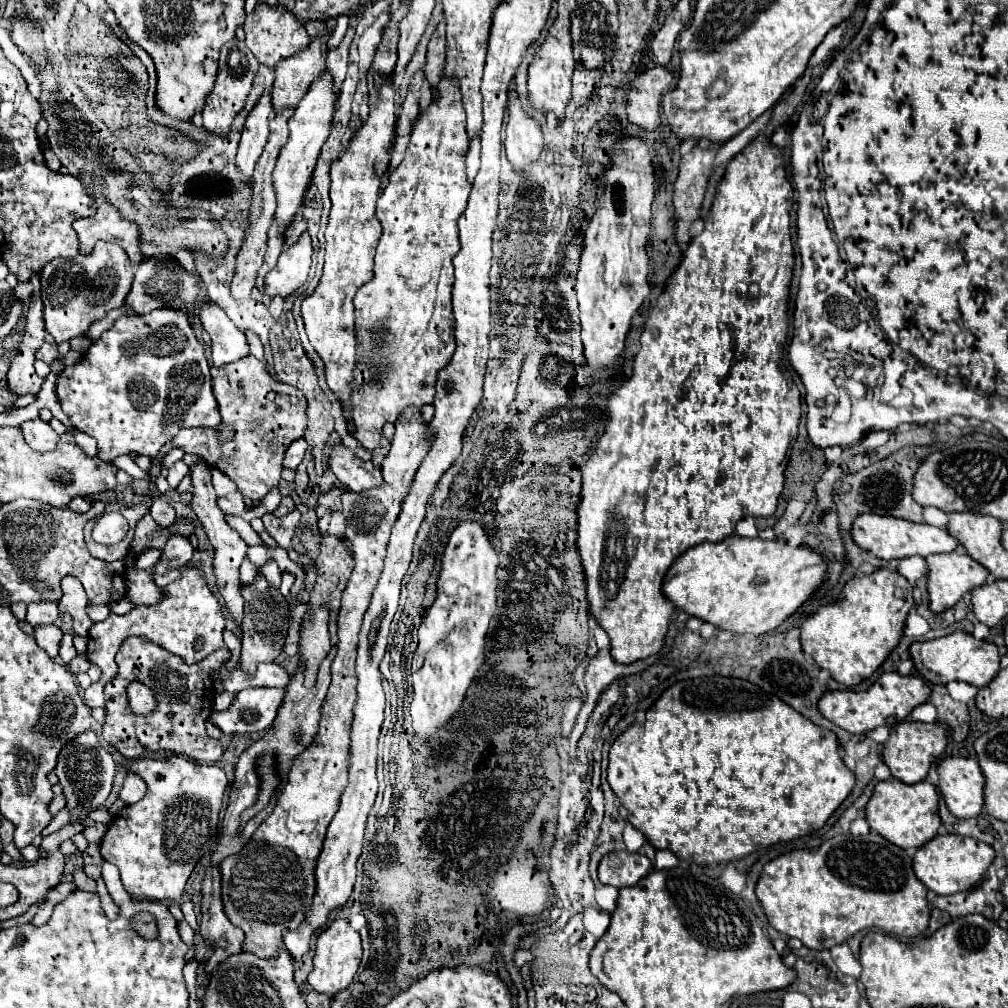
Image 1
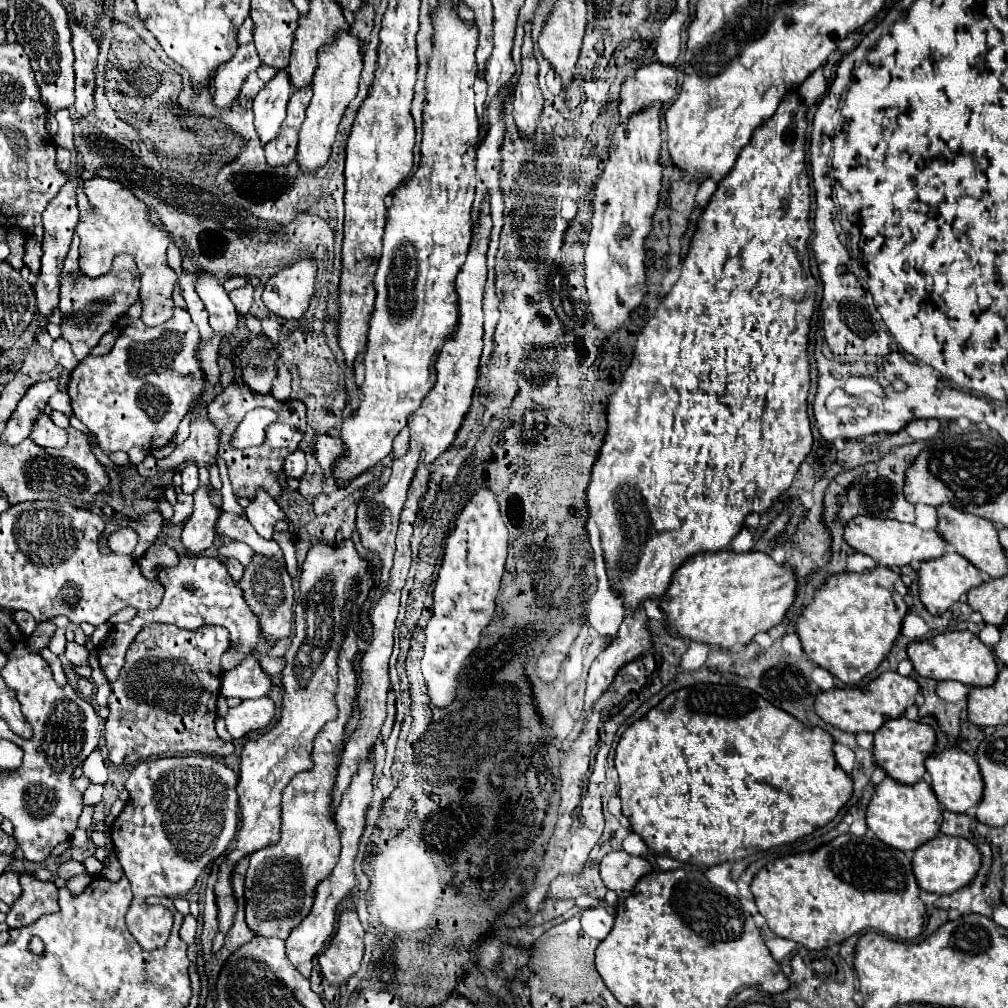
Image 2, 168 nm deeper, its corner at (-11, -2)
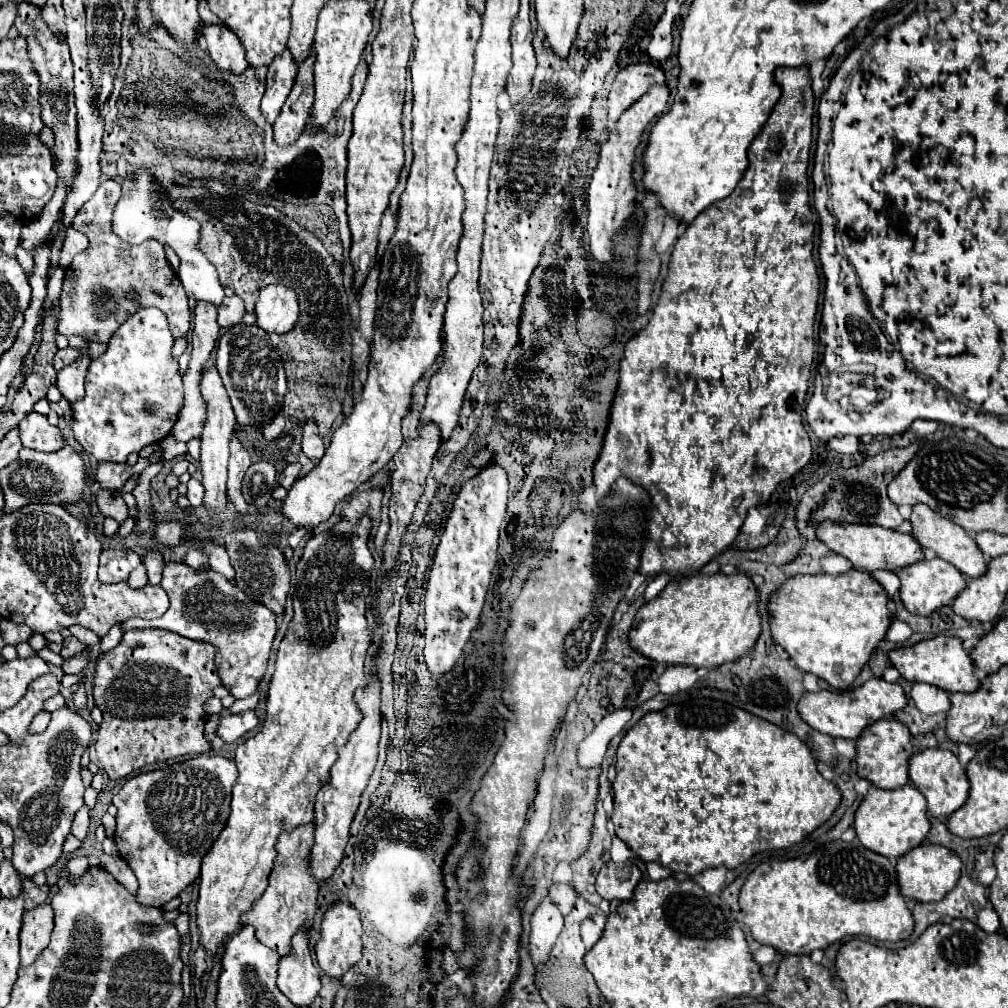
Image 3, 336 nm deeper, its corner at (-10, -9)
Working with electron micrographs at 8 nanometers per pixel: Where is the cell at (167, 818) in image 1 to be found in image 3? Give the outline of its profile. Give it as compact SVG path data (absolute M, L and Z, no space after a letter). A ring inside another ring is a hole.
M197 756L163 770L137 774L129 778L125 786L113 796L113 804L117 808L115 844L121 858L129 864L139 880L137 902L147 906L163 906L199 878L199 858L211 848L213 840L225 828L229 816L231 786L235 780L237 768L233 760L223 756Z

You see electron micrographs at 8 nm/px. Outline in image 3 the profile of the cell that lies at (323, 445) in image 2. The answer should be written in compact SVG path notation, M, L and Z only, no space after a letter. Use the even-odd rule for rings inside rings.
M307 418L305 424L303 424L303 454L311 460L321 460L325 448L323 448L323 440L319 436L319 430L317 430L317 424L313 418Z

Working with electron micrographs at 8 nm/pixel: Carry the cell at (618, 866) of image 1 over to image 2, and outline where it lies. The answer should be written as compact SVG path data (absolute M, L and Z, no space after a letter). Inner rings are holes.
M612 851L600 863L600 875L612 891L632 891L632 887L652 871L652 865L644 857L632 857L626 851Z

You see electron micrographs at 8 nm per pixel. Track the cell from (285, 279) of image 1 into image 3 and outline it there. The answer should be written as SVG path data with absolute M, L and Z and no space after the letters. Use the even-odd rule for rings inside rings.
M265 286L255 302L257 326L271 334L289 332L299 318L299 302L287 286Z

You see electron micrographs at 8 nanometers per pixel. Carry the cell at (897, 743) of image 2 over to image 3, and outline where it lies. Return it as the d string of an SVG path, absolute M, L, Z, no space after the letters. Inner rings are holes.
M877 720L869 724L861 736L857 738L857 754L855 754L855 772L875 784L877 788L897 788L905 786L907 780L907 762L913 754L911 734L905 724L899 720Z

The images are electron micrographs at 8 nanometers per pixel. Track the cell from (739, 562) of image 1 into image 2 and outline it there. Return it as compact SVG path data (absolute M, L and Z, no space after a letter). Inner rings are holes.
M716 551L716 553L698 553L690 557L674 573L672 583L658 605L672 619L674 629L670 629L670 633L676 633L692 641L704 641L708 645L720 645L724 649L736 649L748 645L756 633L766 633L768 629L780 625L786 617L786 611L794 605L796 593L798 593L796 571L786 563L776 563L768 553Z

